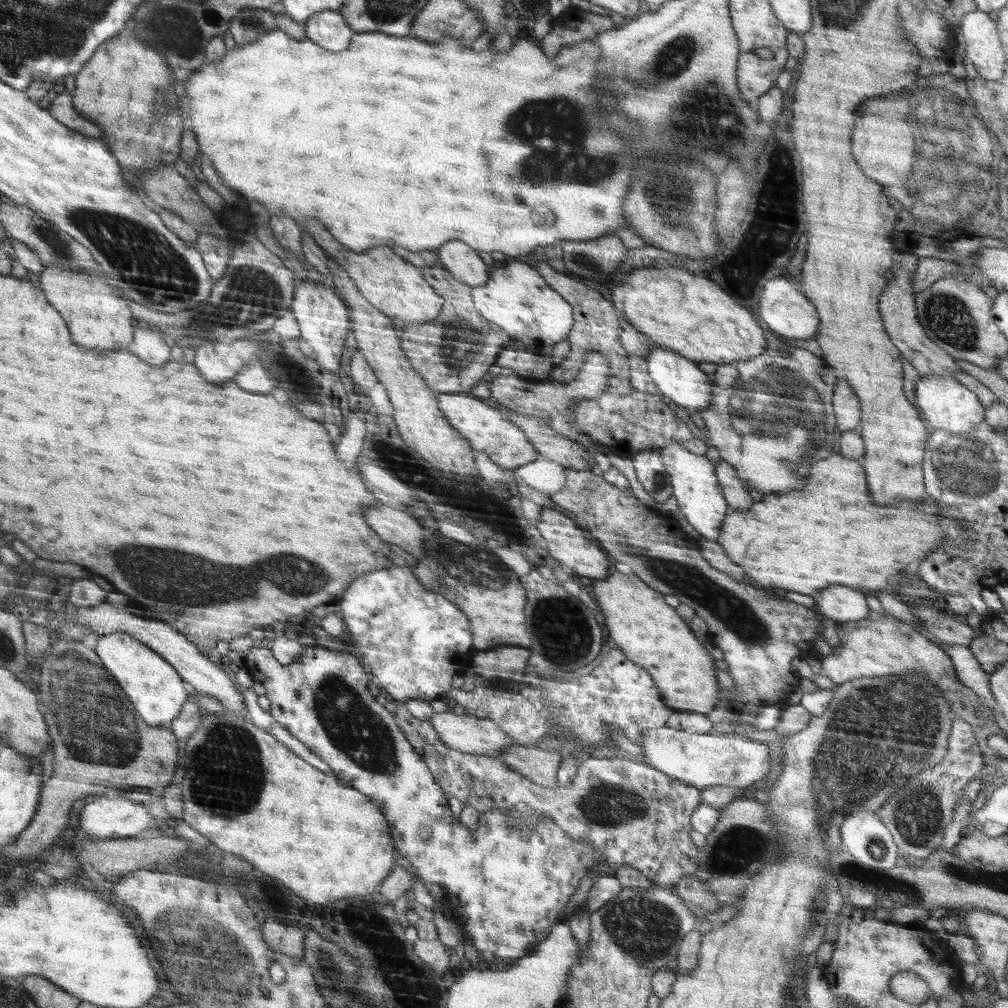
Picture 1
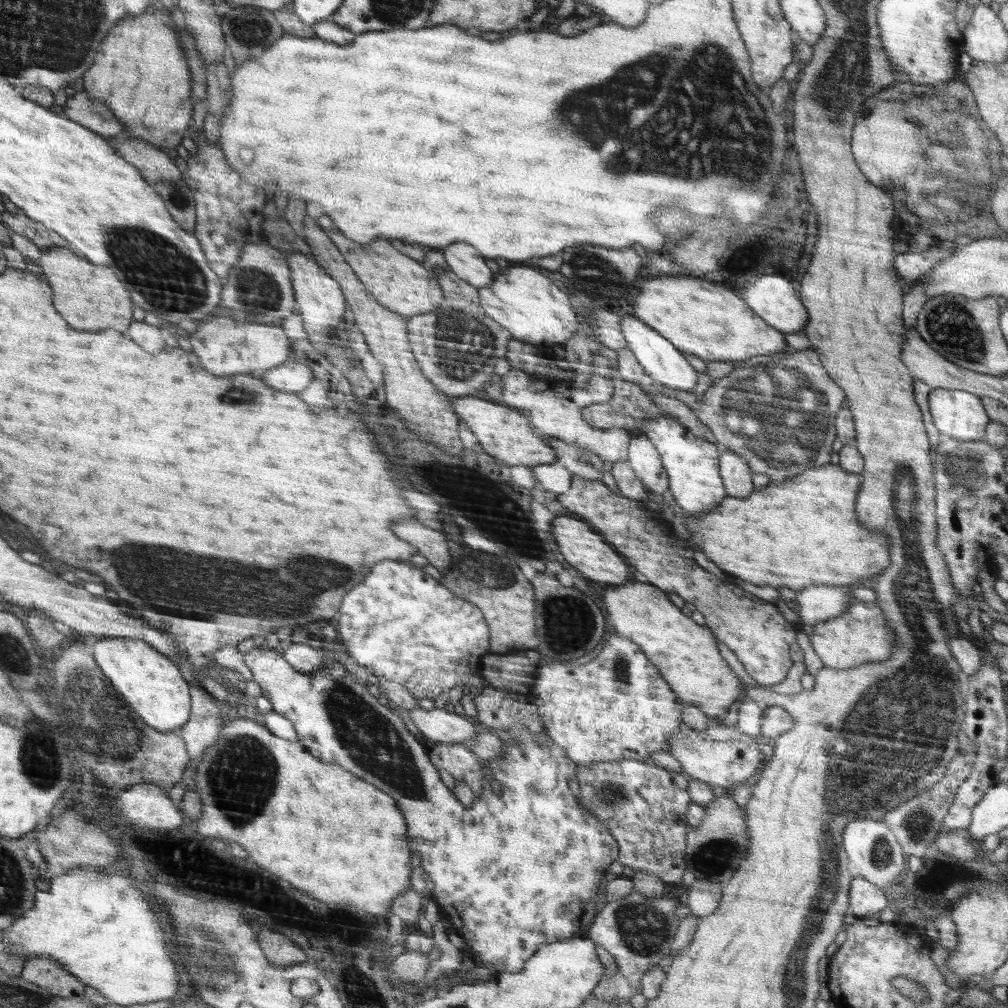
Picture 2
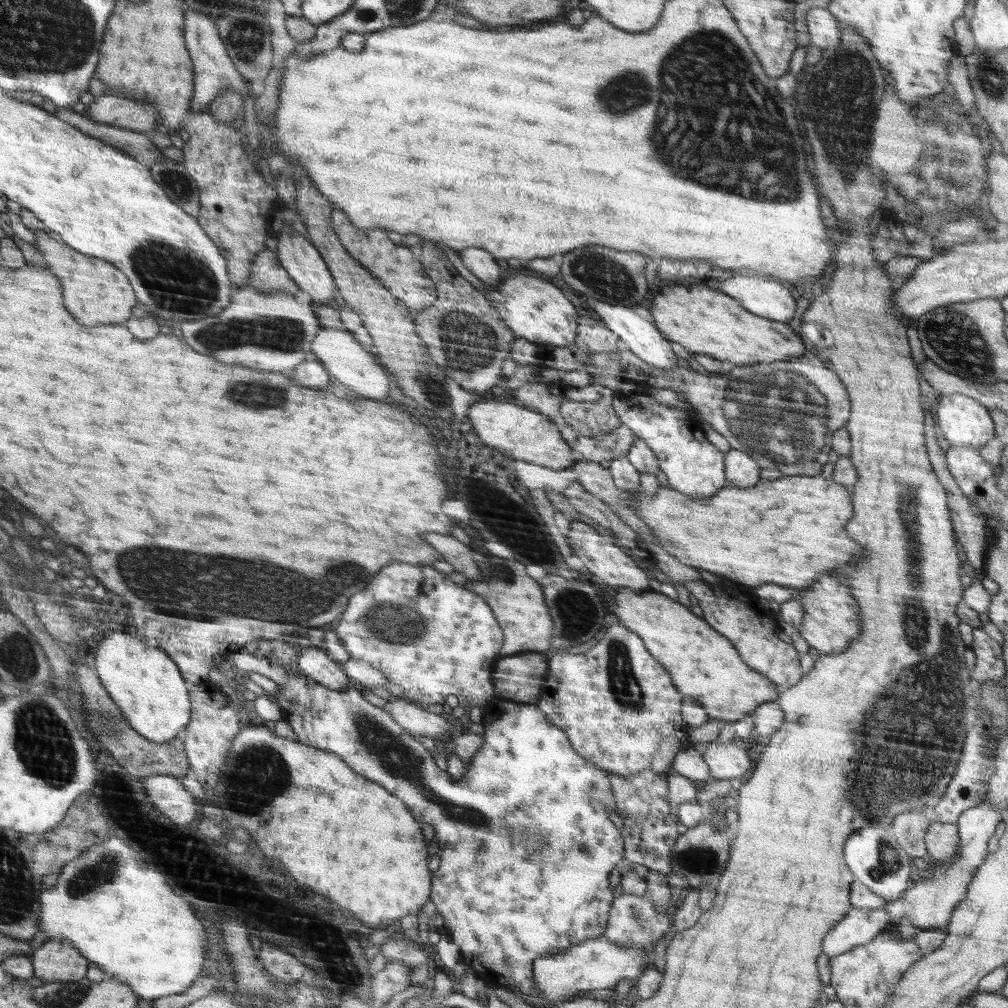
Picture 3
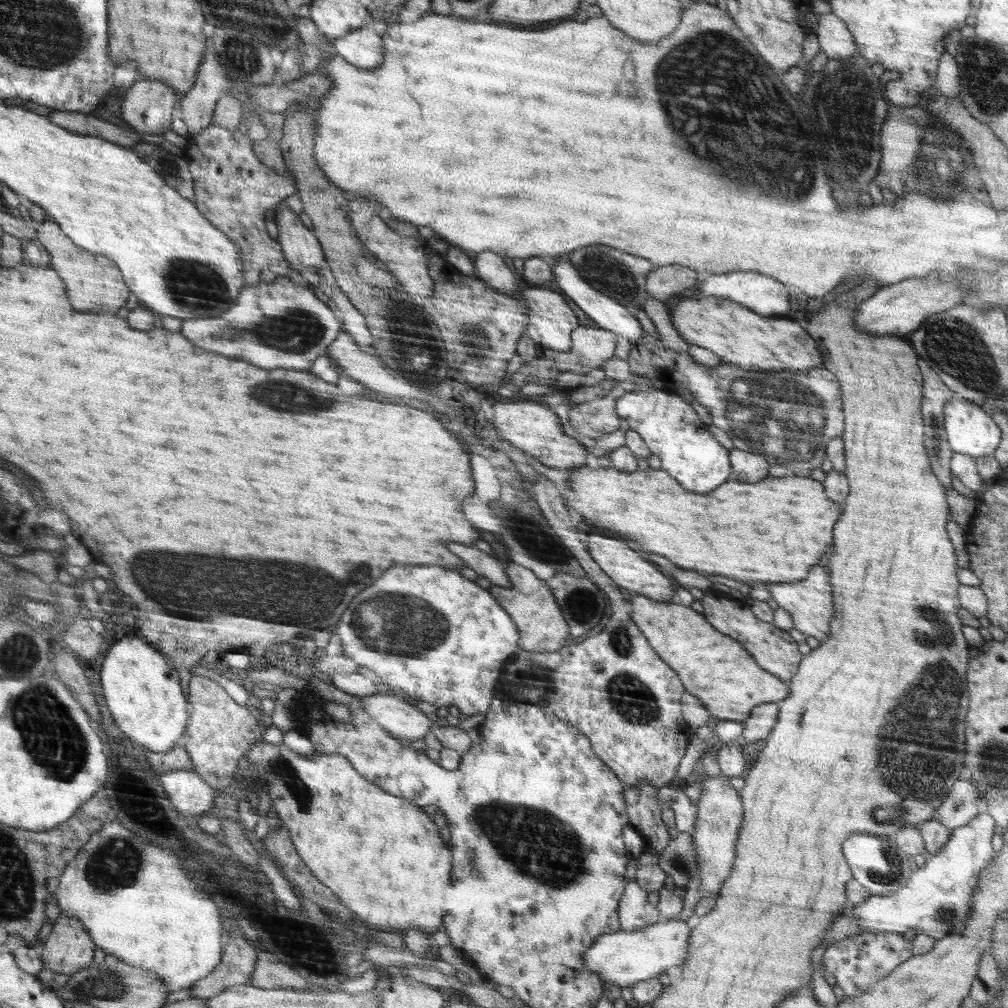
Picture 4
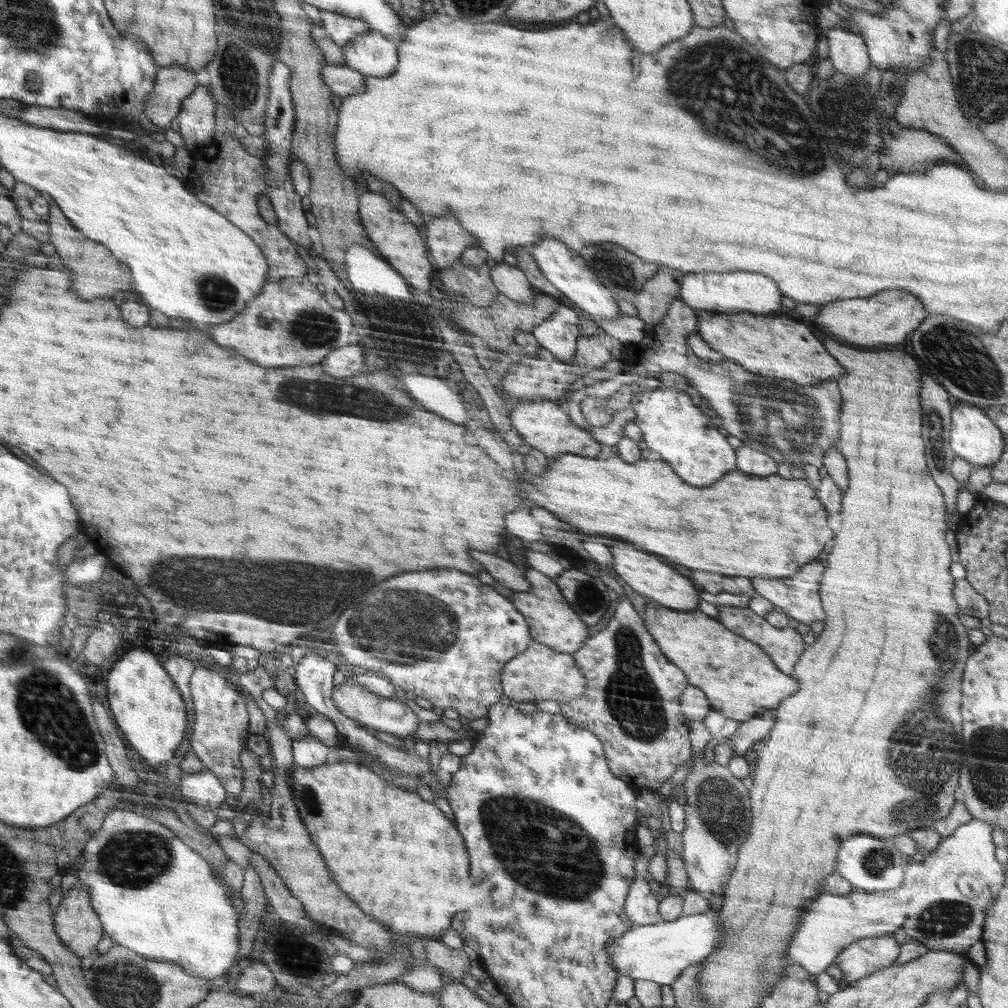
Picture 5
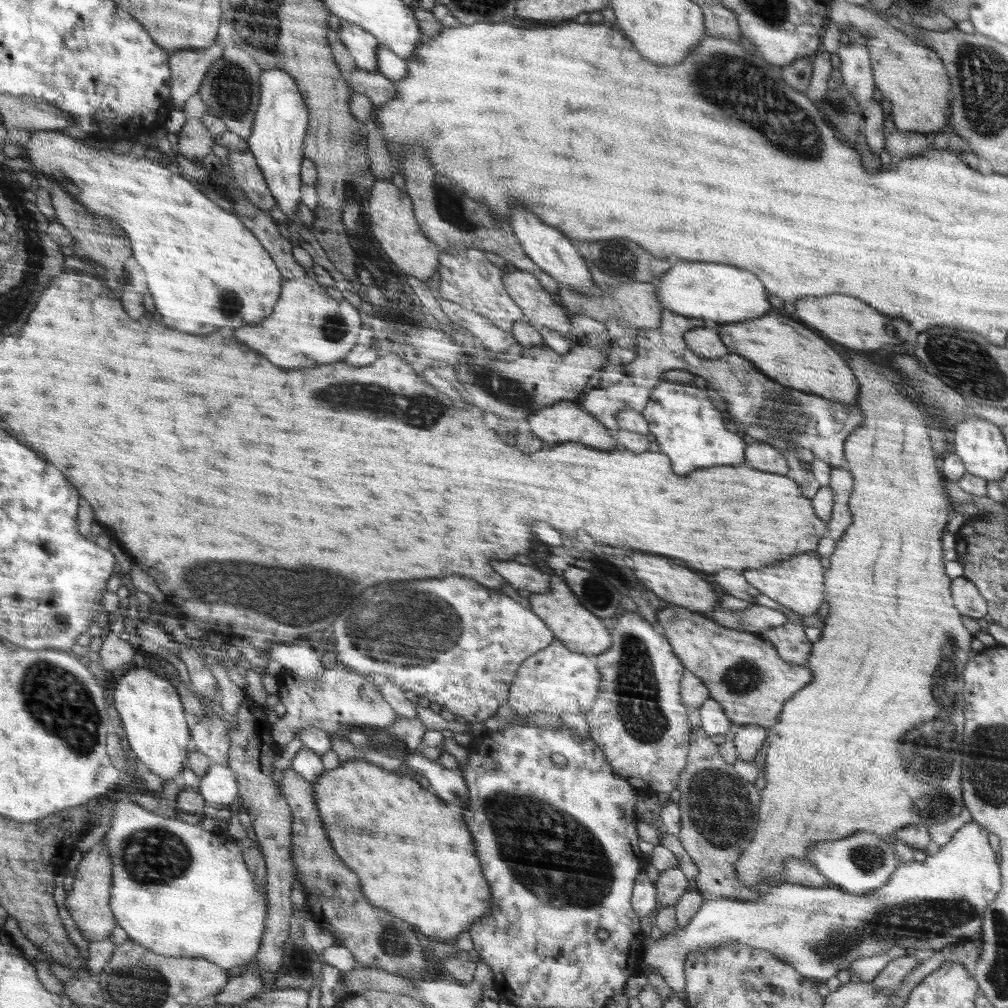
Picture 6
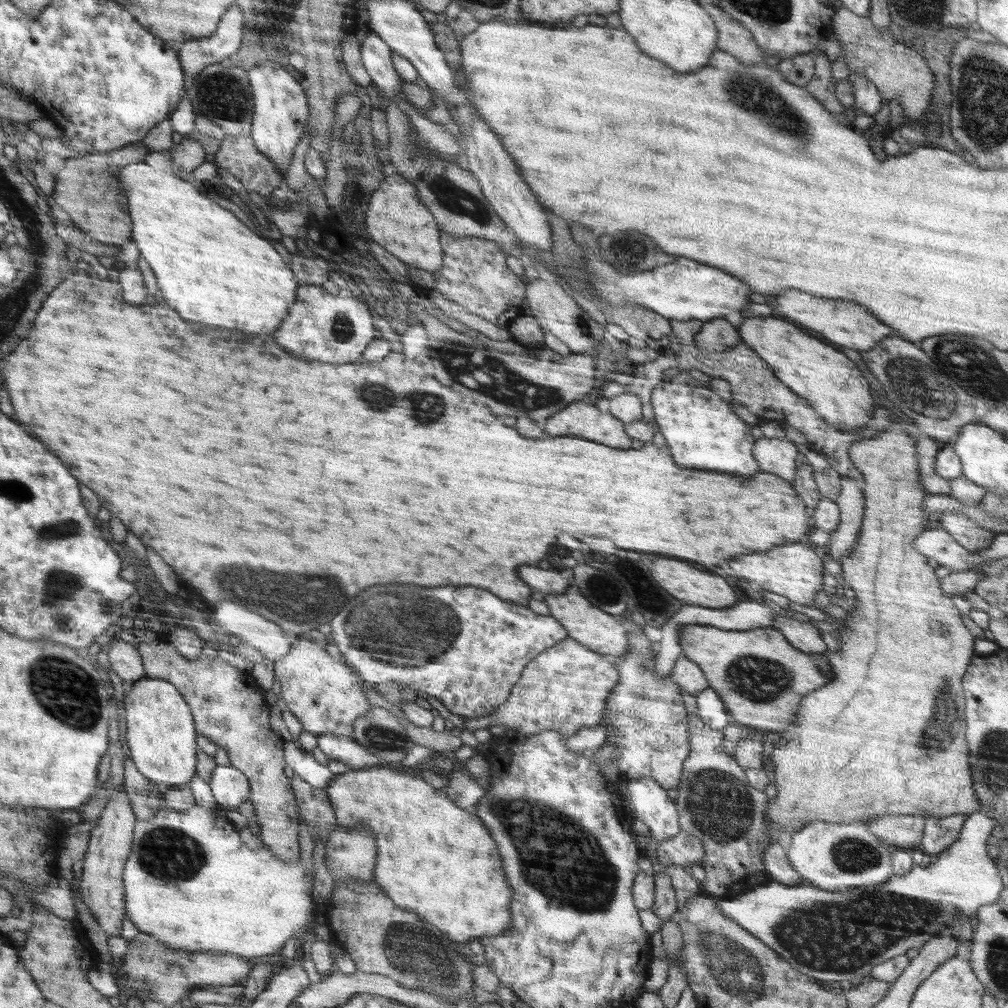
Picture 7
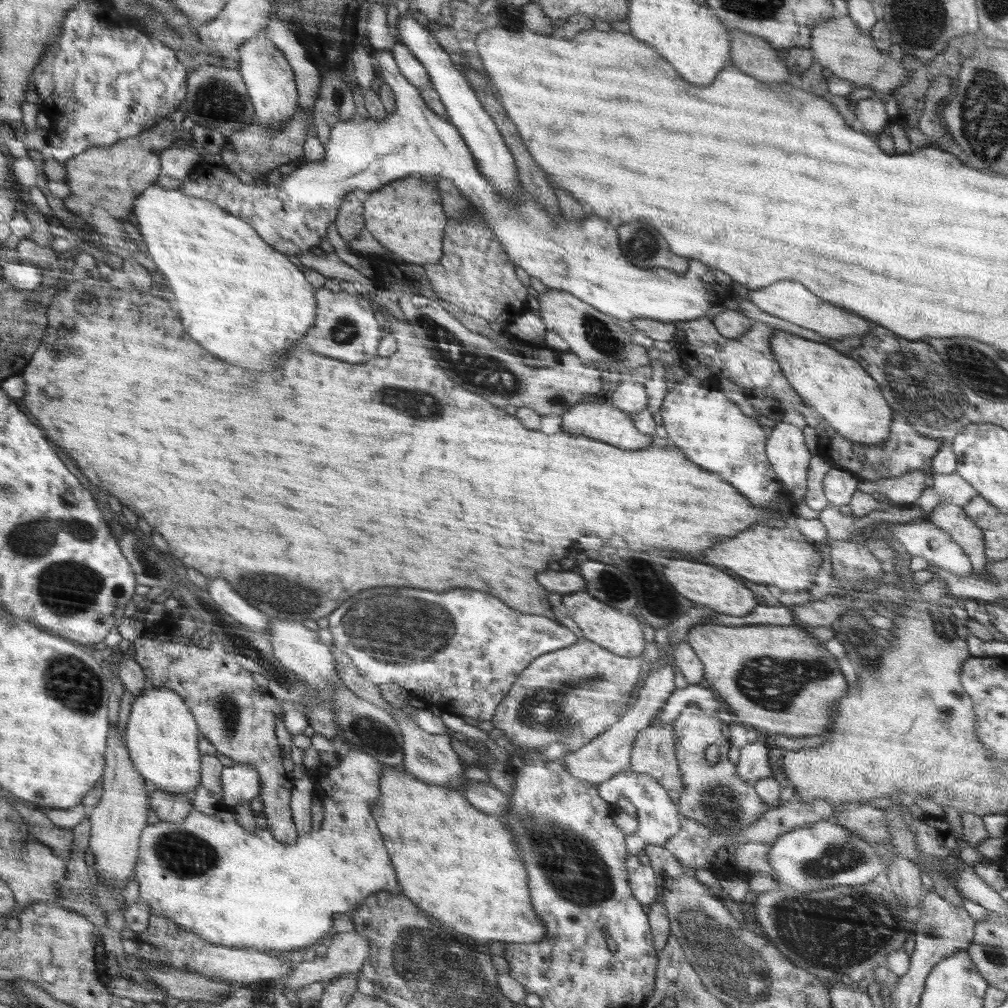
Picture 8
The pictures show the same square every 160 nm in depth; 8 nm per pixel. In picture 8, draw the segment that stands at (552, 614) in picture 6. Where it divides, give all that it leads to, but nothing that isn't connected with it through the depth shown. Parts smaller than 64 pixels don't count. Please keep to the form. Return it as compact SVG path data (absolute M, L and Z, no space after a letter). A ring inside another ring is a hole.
M586 591L564 595L562 606L568 610L568 616L582 630L583 638L590 642L595 642L602 647L606 647L606 650L611 650L614 654L634 658L640 656L644 650L644 646L647 645L644 644L642 628L640 628L640 624L636 622L634 616L628 616L628 613L622 614L616 607L600 602Z

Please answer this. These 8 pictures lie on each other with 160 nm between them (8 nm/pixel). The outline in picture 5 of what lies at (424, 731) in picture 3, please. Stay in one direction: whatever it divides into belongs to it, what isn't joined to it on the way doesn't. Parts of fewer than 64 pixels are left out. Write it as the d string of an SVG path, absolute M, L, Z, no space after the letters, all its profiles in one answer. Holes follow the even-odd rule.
M346 679L342 686L337 686L331 694L333 703L337 709L345 714L348 718L354 719L356 722L366 726L368 729L374 729L382 732L390 732L390 734L405 737L407 740L418 729L420 719L399 698L382 697L365 689L361 684L355 684L352 679Z

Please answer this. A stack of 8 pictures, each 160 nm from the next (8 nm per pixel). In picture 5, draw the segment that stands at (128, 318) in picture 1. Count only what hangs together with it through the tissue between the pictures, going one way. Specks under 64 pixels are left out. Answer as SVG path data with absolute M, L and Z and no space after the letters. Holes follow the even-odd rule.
M51 198L49 201L49 242L54 244L58 256L62 259L63 266L68 267L73 274L74 292L80 298L92 300L92 298L114 298L116 294L124 292L132 284L130 269L122 264L102 243L86 238L77 231L77 227L66 218Z

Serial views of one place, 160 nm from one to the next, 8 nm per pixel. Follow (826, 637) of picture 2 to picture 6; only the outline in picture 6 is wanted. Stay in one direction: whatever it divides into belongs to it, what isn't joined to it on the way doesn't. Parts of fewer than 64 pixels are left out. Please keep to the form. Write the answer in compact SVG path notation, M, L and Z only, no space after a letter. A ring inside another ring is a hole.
M815 552L794 554L794 556L789 556L786 562L783 560L782 564L770 566L766 570L744 570L742 572L748 584L801 617L809 617L817 613L825 602L824 573L825 568L820 563L820 556Z

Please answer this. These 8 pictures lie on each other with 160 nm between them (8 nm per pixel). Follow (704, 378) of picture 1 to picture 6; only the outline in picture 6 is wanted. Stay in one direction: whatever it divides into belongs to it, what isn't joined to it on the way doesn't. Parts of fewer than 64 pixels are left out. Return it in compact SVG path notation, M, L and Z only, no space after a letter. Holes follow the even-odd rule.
M514 206L508 222L510 222L510 226L518 237L521 247L528 255L528 258L535 262L544 272L554 277L559 286L573 288L573 290L581 292L581 294L591 292L591 288L595 286L595 283L592 280L586 261L578 254L580 250L576 250L576 246L566 236L562 236L560 230L542 224L538 220L538 216L534 216L528 210L524 210L524 206Z

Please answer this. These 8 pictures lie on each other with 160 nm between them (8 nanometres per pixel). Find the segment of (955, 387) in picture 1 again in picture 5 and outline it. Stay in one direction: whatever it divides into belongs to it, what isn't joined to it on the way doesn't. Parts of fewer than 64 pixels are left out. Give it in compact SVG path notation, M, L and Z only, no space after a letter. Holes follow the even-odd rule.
M960 404L952 409L949 443L956 456L966 460L974 468L991 468L994 466L1000 460L1006 445L1000 427L986 413L980 411L976 405L969 404Z

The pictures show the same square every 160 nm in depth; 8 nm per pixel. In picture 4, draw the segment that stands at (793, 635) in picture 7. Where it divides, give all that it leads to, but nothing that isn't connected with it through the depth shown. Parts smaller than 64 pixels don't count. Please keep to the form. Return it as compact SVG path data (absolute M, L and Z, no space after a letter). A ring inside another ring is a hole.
M705 590L705 595L701 604L705 607L703 612L706 619L712 623L722 634L730 635L730 638L737 639L753 658L757 665L764 670L770 671L770 674L777 676L782 682L789 683L796 674L801 663L801 652L798 651L797 642L789 635L789 631L778 628L774 623L758 620L752 614L749 600L735 599L732 596L718 592L718 590Z

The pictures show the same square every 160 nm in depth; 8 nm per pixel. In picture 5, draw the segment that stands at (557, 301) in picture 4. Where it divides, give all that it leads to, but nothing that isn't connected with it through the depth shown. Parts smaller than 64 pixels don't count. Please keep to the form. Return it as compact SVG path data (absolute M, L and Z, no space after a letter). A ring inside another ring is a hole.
M560 305L544 323L534 327L531 334L538 341L538 345L552 353L556 359L568 361L577 355L580 334L578 322L580 318L573 309Z

